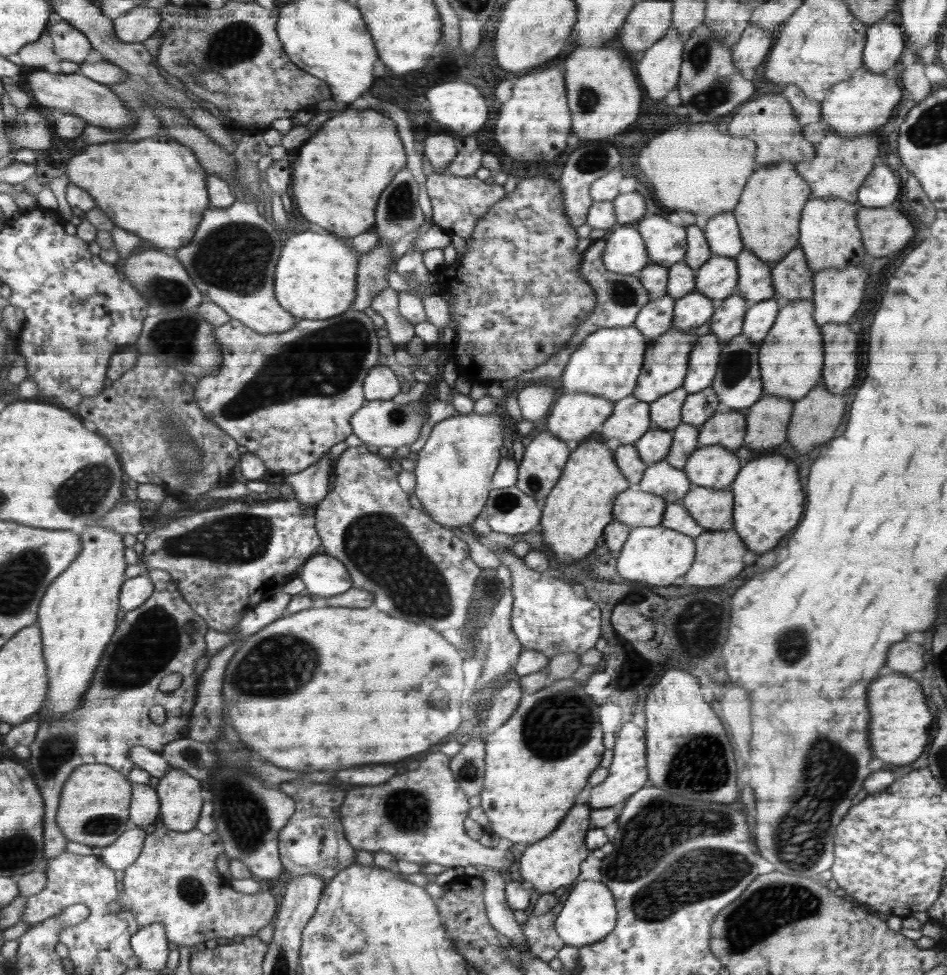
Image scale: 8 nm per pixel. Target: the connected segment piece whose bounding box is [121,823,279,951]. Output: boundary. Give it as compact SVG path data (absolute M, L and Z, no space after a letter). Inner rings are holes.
M158 823L156 831L145 838L146 850L142 858L134 861L134 866L126 870L122 880L121 908L129 915L134 929L154 924L164 924L171 945L176 948L188 948L194 951L199 944L213 944L218 938L232 939L235 936L254 937L274 918L276 900L271 891L259 891L255 894L240 894L230 888L230 882L224 880L214 870L214 856L225 851L225 843L216 831L204 834L199 829L188 833L176 832Z

